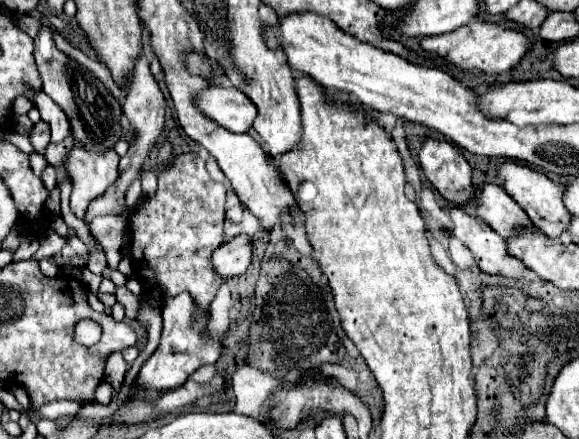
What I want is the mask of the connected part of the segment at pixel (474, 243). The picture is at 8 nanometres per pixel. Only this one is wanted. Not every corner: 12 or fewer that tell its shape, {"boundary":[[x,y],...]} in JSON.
{"boundary":[[450,214],[450,236],[472,250],[480,270],[514,280],[526,266],[480,218]]}

